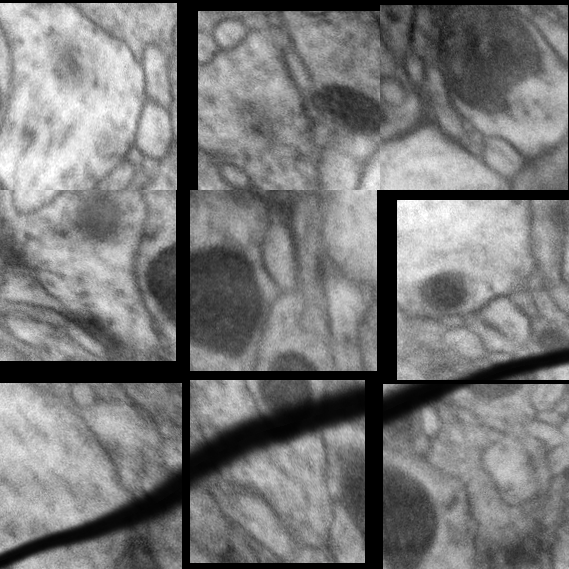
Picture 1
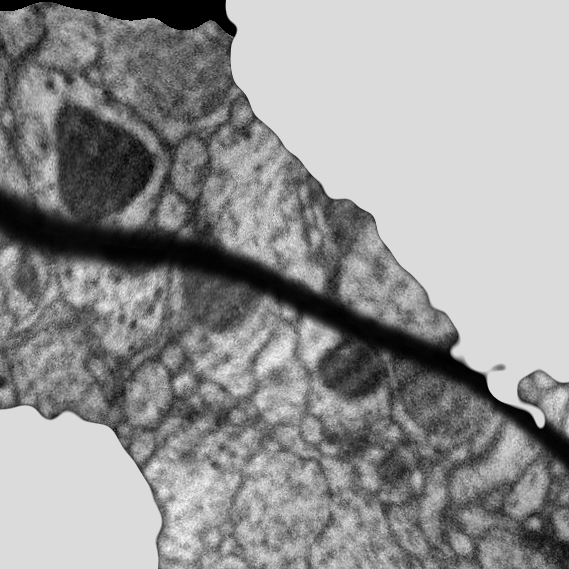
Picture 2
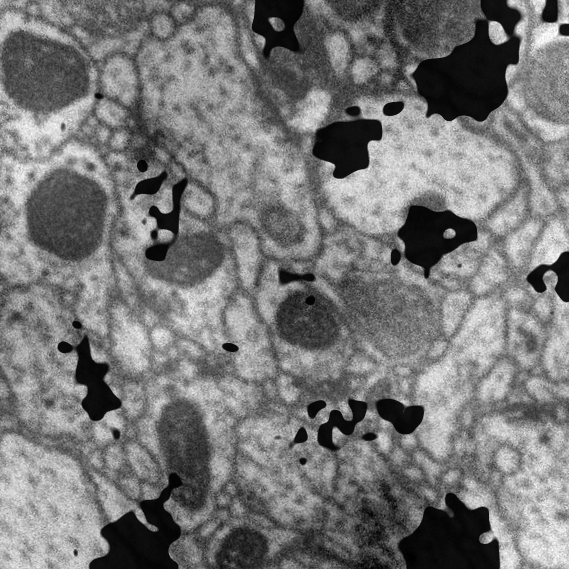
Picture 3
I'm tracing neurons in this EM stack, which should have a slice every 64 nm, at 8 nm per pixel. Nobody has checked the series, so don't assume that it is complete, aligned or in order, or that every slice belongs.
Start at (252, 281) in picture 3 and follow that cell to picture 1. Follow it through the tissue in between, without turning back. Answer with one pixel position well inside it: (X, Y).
(351, 57)

